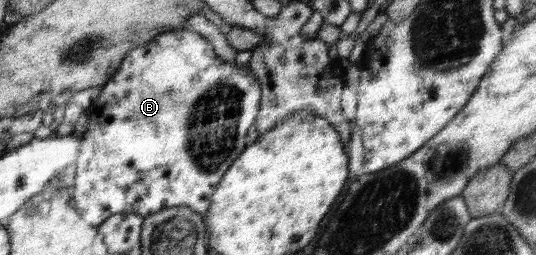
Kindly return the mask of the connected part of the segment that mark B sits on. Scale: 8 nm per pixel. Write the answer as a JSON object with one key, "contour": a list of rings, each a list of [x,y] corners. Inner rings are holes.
{"contour":[[[186,27],[179,30],[166,30],[164,33],[156,34],[156,37],[150,42],[132,49],[124,57],[117,73],[104,86],[100,87],[100,94],[91,102],[91,106],[87,110],[88,127],[80,135],[82,137],[80,153],[75,163],[76,179],[74,179],[71,197],[76,203],[75,210],[79,212],[84,222],[99,226],[107,217],[114,214],[132,212],[145,218],[153,213],[158,213],[164,208],[184,205],[190,206],[196,212],[202,214],[202,220],[206,223],[206,210],[210,206],[210,196],[214,194],[214,190],[226,174],[228,167],[232,165],[232,161],[244,151],[244,147],[246,147],[244,139],[257,117],[260,103],[261,88],[251,73],[250,67],[237,65],[234,61],[229,63],[229,61],[219,59],[206,37]]]}

